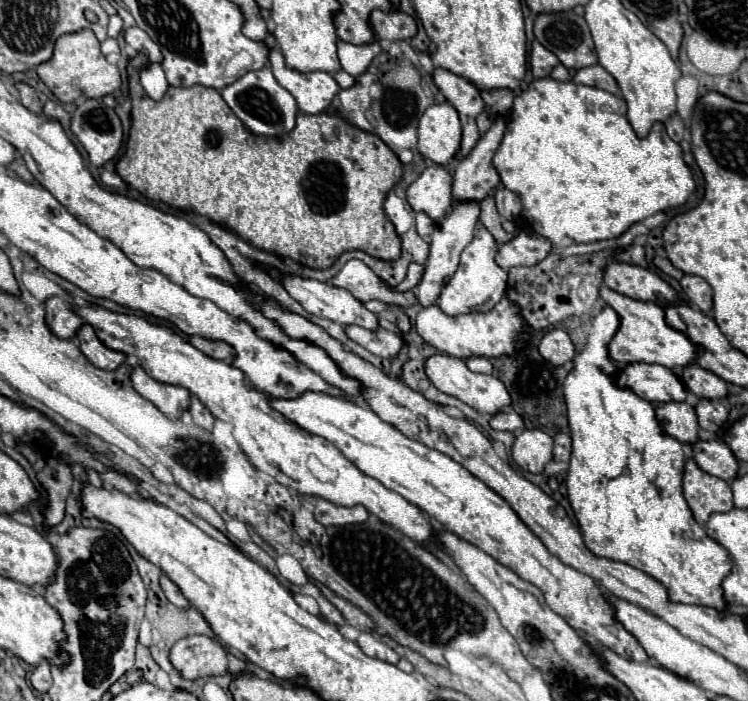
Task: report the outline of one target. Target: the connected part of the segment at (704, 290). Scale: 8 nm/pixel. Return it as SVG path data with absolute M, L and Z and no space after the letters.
M684 275L680 279L680 285L686 293L686 297L704 313L710 313L712 309L712 287L698 275Z

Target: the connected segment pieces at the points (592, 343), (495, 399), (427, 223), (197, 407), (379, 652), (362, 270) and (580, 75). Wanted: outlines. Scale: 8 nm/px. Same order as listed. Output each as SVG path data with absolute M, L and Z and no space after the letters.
M592 273L590 279L584 279L578 287L578 295L584 301L588 295L598 291L598 303L592 311L580 316L572 316L562 321L557 327L567 331L572 342L582 351L574 357L574 369L568 373L562 385L568 423L572 435L572 459L566 477L567 494L574 509L576 521L581 530L586 547L606 559L628 563L654 579L658 579L666 589L672 601L676 603L698 603L714 609L724 609L722 597L722 579L730 573L732 561L728 551L714 543L696 523L692 511L682 493L682 473L684 473L684 451L678 439L662 431L654 405L638 397L628 387L616 385L618 367L608 355L608 343L620 327L618 313L604 304L599 298L598 281Z
M434 355L434 357L430 357L426 361L426 375L430 377L430 381L434 383L436 389L464 401L472 409L476 409L480 413L486 413L486 415L496 415L504 407L508 407L512 403L512 397L510 397L506 385L500 379L496 379L494 375L472 373L466 367L466 361L458 359L458 357L450 357L450 355Z
M422 211L416 213L416 231L422 237L426 237L426 235L430 235L434 231L434 221L426 213L422 213Z
M192 397L190 415L192 415L192 419L194 419L196 425L200 425L200 427L206 429L206 431L212 431L212 427L214 427L214 417L206 411L206 407L204 407L196 397Z
M364 631L364 633L360 633L360 637L356 639L356 643L362 647L362 651L366 653L366 655L370 655L370 657L378 657L378 659L382 659L382 661L388 661L388 663L398 663L398 653L394 651L394 649L390 649L384 641L380 641L380 637L376 637L374 633L368 633L368 631Z
M356 259L348 261L340 269L340 273L332 279L332 283L336 287L348 289L362 303L376 299L376 301L384 301L388 305L398 305L406 309L416 301L414 291L404 291L404 293L390 291L390 287L386 287L386 283L382 283L370 267L366 267L362 261L356 261Z
M592 65L592 67L584 67L584 69L578 69L576 75L574 75L574 83L580 83L580 85L590 85L590 87L598 87L598 89L604 89L608 93L618 93L618 83L616 79L600 65Z

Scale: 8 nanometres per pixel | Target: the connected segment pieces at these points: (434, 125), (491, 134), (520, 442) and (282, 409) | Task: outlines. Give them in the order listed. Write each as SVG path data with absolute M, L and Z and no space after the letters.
M448 101L428 107L420 117L418 151L430 161L446 167L460 147L460 137L458 111Z
M508 117L496 119L490 131L476 143L474 151L456 163L452 185L454 201L482 201L488 191L500 185L500 175L492 165L492 157L502 143L506 125Z
M524 429L522 433L516 435L516 441L512 445L512 457L514 461L528 473L542 473L544 465L552 461L552 437L546 435L540 429Z
M306 391L294 399L270 397L270 407L304 431L330 441L362 473L378 479L384 487L396 491L408 503L428 513L444 529L480 547L498 563L518 573L524 581L536 585L544 593L550 609L566 619L570 627L582 629L588 637L606 645L624 659L636 663L648 661L648 655L636 637L614 619L614 609L596 581L554 557L498 493L468 473L452 457L406 437L394 425L382 421L366 403L358 403L342 395Z

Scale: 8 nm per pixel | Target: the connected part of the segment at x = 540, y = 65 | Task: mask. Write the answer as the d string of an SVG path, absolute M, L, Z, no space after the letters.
M538 41L532 43L532 51L530 51L530 69L534 73L536 79L542 79L542 77L548 77L550 71L558 65L558 57L548 51L546 47L542 47Z

